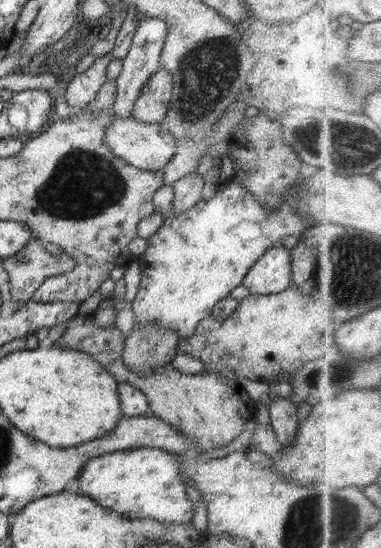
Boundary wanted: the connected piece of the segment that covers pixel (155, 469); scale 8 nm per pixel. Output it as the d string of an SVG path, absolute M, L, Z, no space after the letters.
M155 447L133 448L114 453L93 457L82 466L82 473L75 481L78 485L76 494L84 494L93 499L98 505L111 509L114 513L124 516L126 519L154 519L170 525L175 523L189 523L194 515L194 505L186 495L187 485L182 480L182 470L179 459L164 449Z

